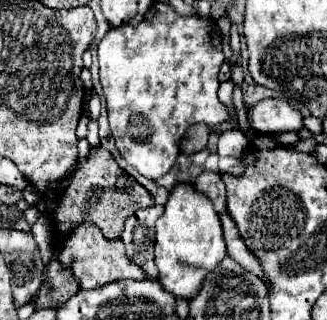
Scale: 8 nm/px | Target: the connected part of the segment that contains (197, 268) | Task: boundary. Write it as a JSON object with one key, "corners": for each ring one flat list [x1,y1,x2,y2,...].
{"corners":[[189,183,175,185,169,201,165,203,165,213,155,225,155,231,155,265,159,269,157,281,161,281,165,291,173,293,175,297,189,299,197,295,197,291,203,287,205,277,227,255,219,215,215,213,211,201,207,197,201,197,201,193,197,193]]}

